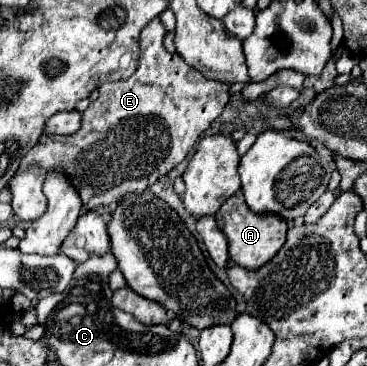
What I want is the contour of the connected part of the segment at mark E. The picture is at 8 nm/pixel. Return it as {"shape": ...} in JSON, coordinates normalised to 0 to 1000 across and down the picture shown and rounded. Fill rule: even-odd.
{"shape":[[[422,46],[411,63],[395,68],[379,101],[384,150],[373,194],[335,221],[286,227],[270,238],[270,270],[253,276],[221,309],[221,352],[199,369],[112,369],[106,391],[63,429],[52,462],[74,462],[84,445],[106,445],[123,467],[172,462],[193,500],[210,511],[226,566],[243,577],[259,566],[302,560],[324,549],[346,527],[379,527],[411,511],[428,489],[455,478],[477,451],[488,451],[548,374],[559,352],[602,314],[624,276],[624,238],[619,227],[580,221],[553,210],[542,194],[520,189],[493,150],[455,145],[444,128],[450,74]]]}

